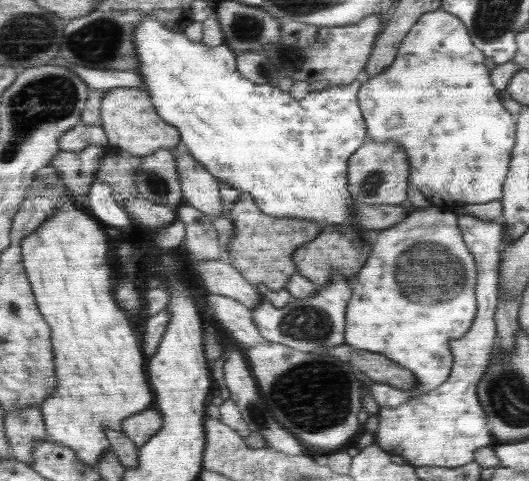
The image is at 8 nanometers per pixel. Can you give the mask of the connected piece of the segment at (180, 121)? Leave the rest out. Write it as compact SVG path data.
M144 16L133 29L131 40L139 61L135 70L141 75L145 90L150 92L155 110L179 128L189 155L204 164L216 179L239 189L270 215L362 229L355 219L358 200L351 195L348 174L348 161L368 139L358 100L360 78L350 85L310 91L302 99L296 99L291 92L280 90L276 83L252 83L240 75L238 55L225 44L208 49L200 39L162 25L156 16Z

